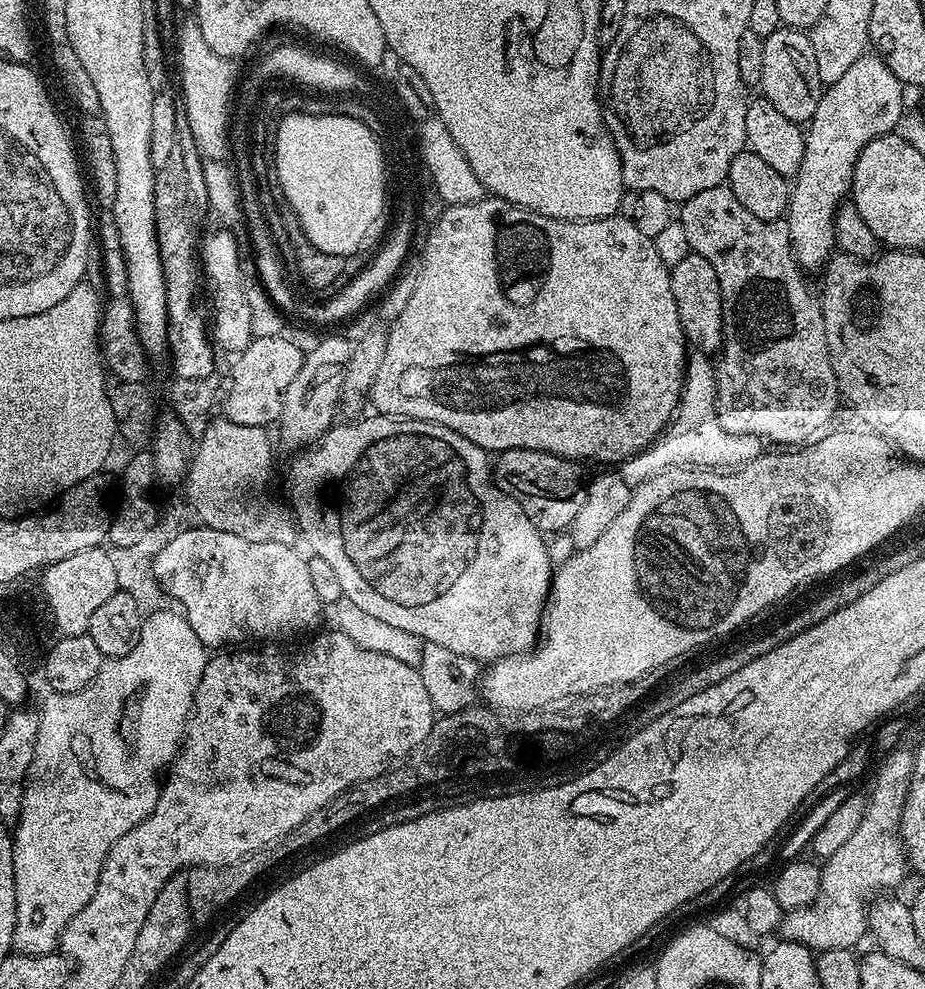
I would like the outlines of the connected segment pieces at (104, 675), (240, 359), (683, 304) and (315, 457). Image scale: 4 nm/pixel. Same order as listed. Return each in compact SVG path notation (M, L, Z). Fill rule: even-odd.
M159 610L148 614L141 623L138 646L125 656L105 659L98 678L74 694L52 692L48 704L39 705L38 742L34 742L34 762L24 781L24 809L14 830L14 890L16 891L16 925L13 949L21 956L41 956L57 951L60 935L66 926L94 894L102 874L106 854L122 834L134 830L154 810L160 797L162 773L176 759L184 734L188 730L188 717L196 701L198 684L202 682L202 662L188 660L192 682L186 682L186 654L176 654L174 668L168 666L168 646L182 646L180 636L190 630L190 622L179 611ZM144 688L144 701L140 704L140 733L136 748L128 749L120 737L120 719L124 716L124 703L135 692Z
M281 334L274 338L252 338L248 344L235 357L236 365L232 368L232 385L227 385L226 395L224 400L223 415L229 420L238 422L247 428L258 428L268 426L268 423L273 423L273 414L279 414L282 410L282 398L286 394L286 386L290 386L290 382L294 382L294 377L297 376L298 370L302 370L304 358L306 355L305 349L299 348L292 340L287 340L287 335Z
M689 251L682 262L671 265L670 290L674 290L674 306L678 306L678 322L682 322L685 341L697 352L719 353L724 344L724 319L722 286L718 286L718 274L714 274L714 266L710 266L706 258Z
M372 414L369 420L360 420L357 424L339 424L329 428L319 443L301 451L293 459L297 460L292 464L292 492L300 496L294 511L295 523L302 536L312 543L314 555L330 562L344 591L343 599L354 602L354 606L366 610L366 614L373 618L407 630L429 644L446 646L446 650L454 650L454 654L464 656L467 660L491 662L535 649L552 587L554 560L549 545L544 545L545 537L540 529L530 522L530 518L526 518L526 510L522 510L522 506L518 506L518 502L514 502L514 498L507 496L496 484L489 453L474 442L462 438L462 434L454 434L454 430L446 426L425 420Z

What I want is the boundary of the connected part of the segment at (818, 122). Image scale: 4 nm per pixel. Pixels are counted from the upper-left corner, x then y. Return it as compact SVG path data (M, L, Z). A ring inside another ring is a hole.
M867 52L838 78L838 82L827 85L821 91L818 110L814 110L812 119L807 121L806 131L803 133L804 150L800 153L800 169L797 170L790 184L786 223L790 230L792 252L805 273L819 273L827 265L836 248L834 238L834 218L840 205L845 203L846 197L852 190L852 179L860 152L879 136L889 135L899 125L901 116L906 112L904 106L905 85L900 83L885 63L881 62L875 53Z

